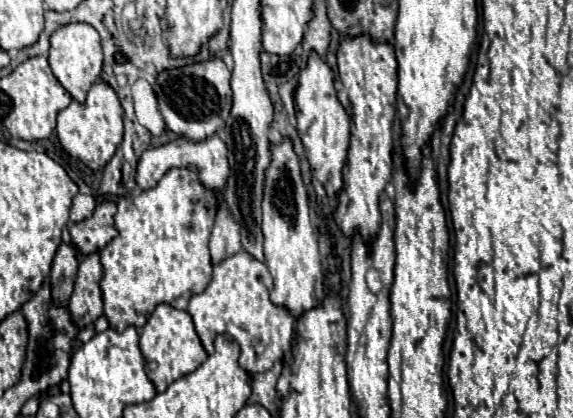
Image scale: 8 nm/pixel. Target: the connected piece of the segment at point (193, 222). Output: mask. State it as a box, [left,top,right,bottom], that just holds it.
[100,168,216,332]

